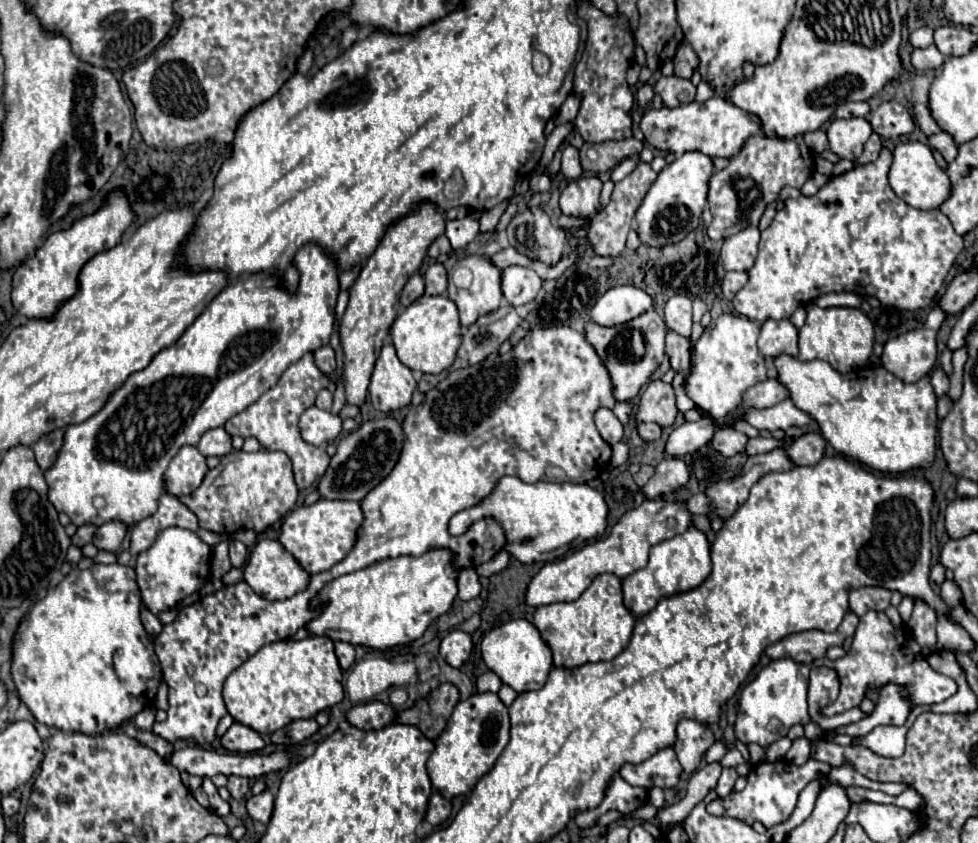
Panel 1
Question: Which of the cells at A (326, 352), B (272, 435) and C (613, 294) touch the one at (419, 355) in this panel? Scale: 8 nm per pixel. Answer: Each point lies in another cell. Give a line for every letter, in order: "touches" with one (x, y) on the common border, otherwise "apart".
A: apart
B: apart
C: apart

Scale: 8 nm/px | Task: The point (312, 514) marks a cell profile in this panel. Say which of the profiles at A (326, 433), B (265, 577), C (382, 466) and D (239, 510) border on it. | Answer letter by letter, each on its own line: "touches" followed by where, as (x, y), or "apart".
A: apart
B: touches (292, 556)
C: touches (341, 499)
D: touches (288, 513)

